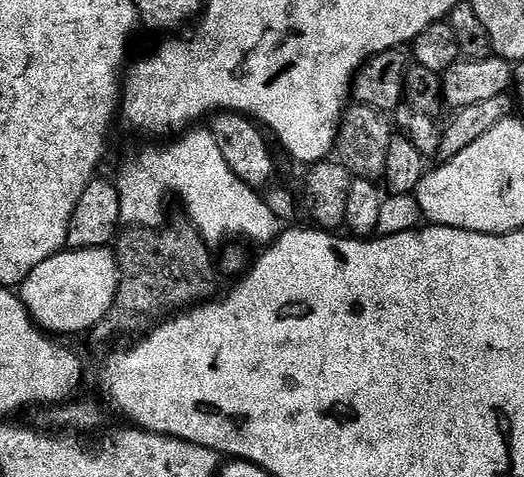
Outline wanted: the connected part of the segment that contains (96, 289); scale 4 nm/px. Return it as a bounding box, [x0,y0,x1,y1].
[17,247,119,338]

